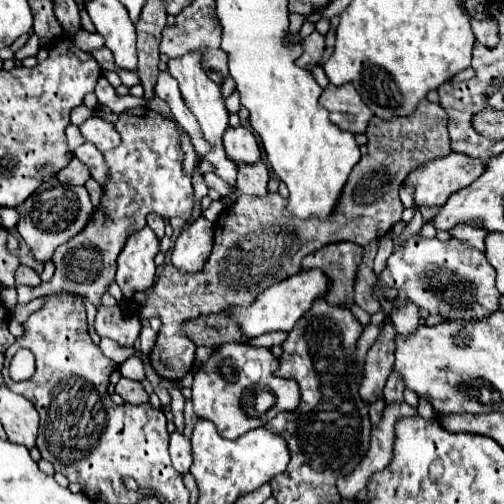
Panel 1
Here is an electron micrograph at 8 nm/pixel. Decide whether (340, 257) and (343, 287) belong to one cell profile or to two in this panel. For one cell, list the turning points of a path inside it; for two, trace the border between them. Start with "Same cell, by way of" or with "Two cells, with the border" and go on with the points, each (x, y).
Same cell, by way of (336, 273)

